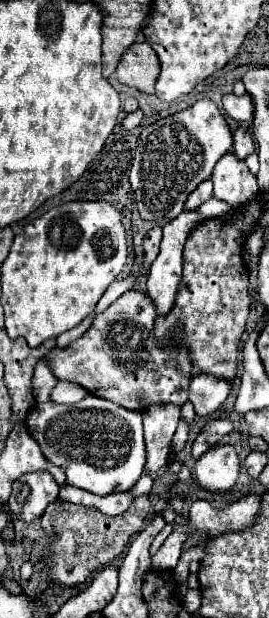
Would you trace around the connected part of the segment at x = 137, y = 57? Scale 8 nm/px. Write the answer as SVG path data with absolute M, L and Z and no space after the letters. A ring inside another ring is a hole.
M146 41L130 45L116 69L116 77L120 83L136 87L142 93L154 91L158 73L160 73L160 61L154 49Z

